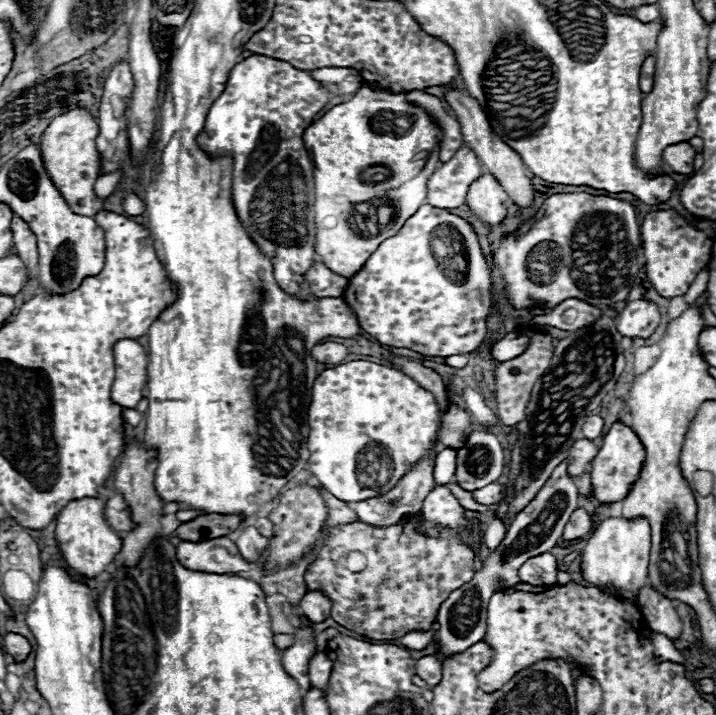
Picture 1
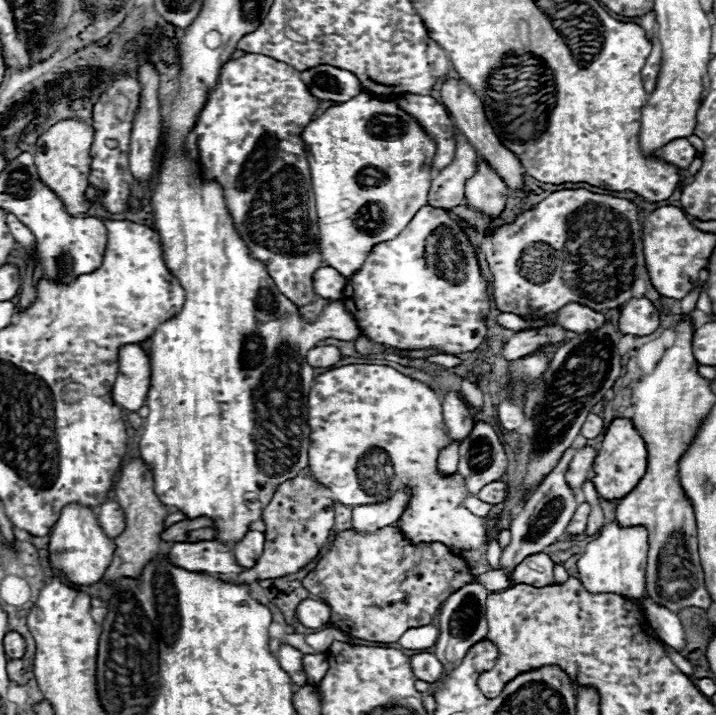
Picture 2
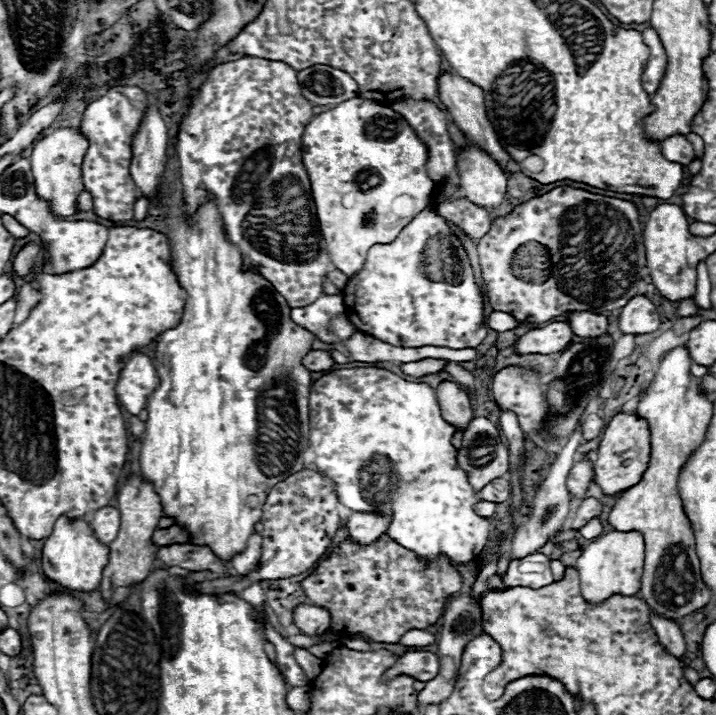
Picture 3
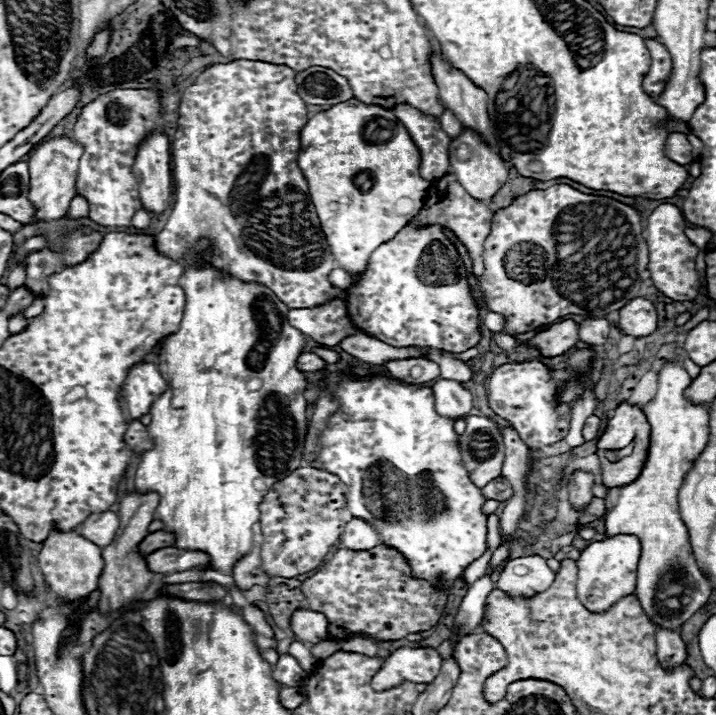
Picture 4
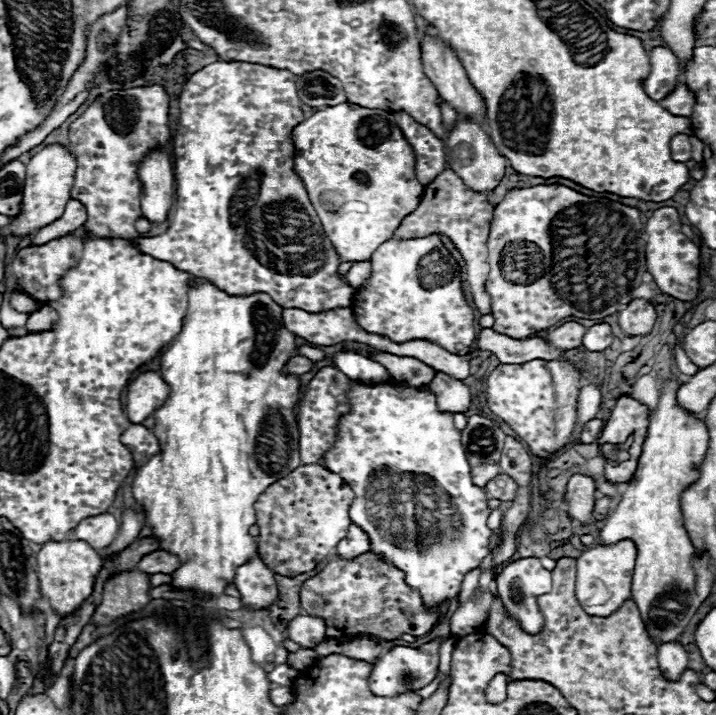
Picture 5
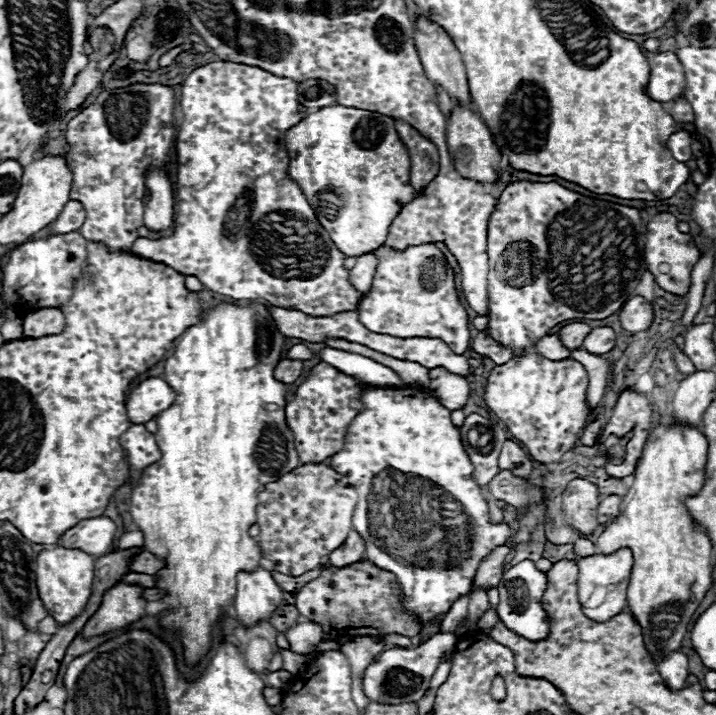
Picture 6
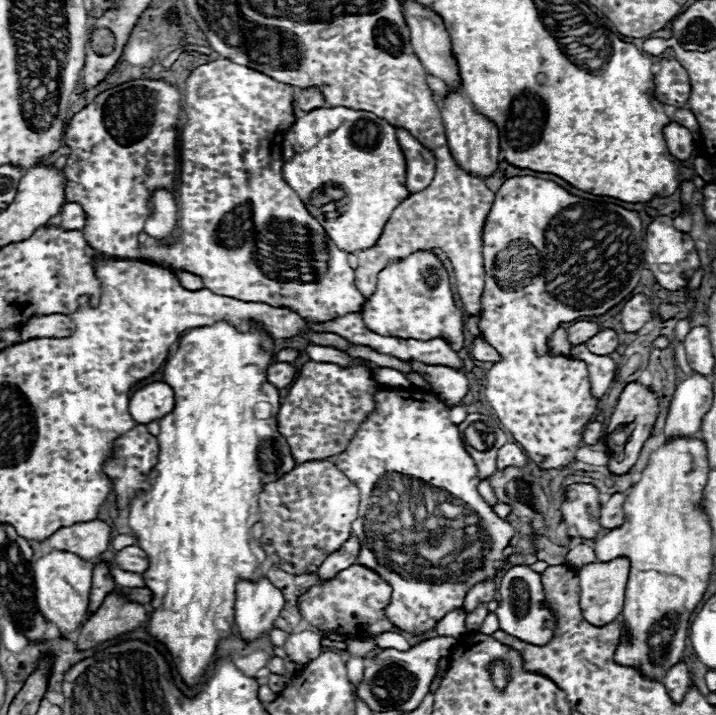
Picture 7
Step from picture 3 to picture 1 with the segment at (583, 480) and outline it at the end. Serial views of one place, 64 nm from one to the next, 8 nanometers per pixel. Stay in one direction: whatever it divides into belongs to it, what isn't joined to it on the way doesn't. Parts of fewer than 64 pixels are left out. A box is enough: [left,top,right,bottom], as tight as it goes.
[568,438,598,478]

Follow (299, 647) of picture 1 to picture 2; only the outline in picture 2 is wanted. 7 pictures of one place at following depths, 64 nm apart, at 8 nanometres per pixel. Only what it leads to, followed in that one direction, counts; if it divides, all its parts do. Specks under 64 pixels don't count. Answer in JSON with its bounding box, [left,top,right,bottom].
[276,644,306,686]

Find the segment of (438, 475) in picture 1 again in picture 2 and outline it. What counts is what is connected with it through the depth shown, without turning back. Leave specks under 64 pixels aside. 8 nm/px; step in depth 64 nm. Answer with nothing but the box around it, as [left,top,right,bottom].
[438,442,459,472]

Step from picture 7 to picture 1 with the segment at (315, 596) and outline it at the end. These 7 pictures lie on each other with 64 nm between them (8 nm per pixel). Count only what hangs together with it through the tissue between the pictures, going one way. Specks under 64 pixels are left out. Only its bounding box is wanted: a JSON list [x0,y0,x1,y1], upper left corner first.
[304,520,474,640]

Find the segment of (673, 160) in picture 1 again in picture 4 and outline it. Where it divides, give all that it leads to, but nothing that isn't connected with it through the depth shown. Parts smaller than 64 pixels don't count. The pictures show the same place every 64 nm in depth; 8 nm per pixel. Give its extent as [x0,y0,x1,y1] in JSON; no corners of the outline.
[666,132,694,164]

